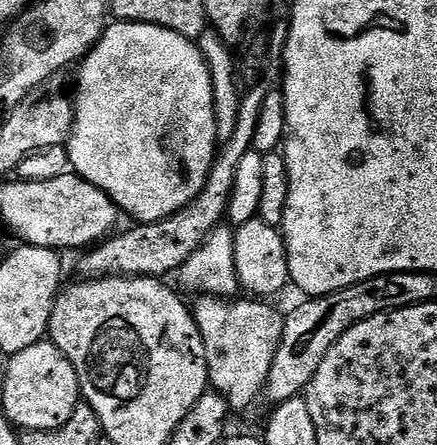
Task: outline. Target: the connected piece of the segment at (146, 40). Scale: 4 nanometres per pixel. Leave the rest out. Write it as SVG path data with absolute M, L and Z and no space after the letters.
M114 20L107 25L106 30L102 33L102 39L96 43L94 47L90 50L89 54L86 55L85 58L82 59L80 63L80 69L82 71L78 74L78 86L76 82L76 93L73 95L74 100L74 127L72 128L72 132L70 133L70 140L68 143L68 151L70 150L70 162L72 165L73 173L77 174L78 177L84 178L91 182L93 186L96 188L100 188L104 191L108 197L113 200L115 206L118 207L119 211L131 214L135 219L133 220L138 224L149 224L152 222L159 222L160 220L164 220L165 218L170 218L176 212L180 212L183 208L185 208L188 204L192 204L197 200L199 196L202 194L202 190L206 186L206 181L210 179L210 169L212 168L212 164L214 163L215 153L220 145L220 139L218 137L218 125L216 124L216 112L214 111L214 89L212 88L212 76L210 75L210 69L208 68L208 64L204 60L204 56L202 55L202 51L200 49L199 43L192 38L185 38L184 36L180 36L178 32L172 32L168 28L164 28L163 26L153 26L152 24L148 24L147 22L124 22L121 20Z

